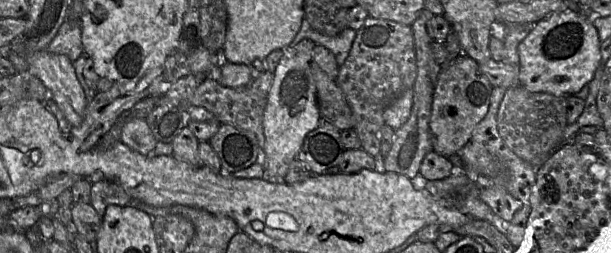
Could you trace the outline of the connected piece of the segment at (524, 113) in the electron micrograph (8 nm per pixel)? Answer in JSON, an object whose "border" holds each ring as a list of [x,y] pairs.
{"border":[[[521,86],[506,90],[497,114],[498,132],[507,147],[535,169],[541,167],[560,143],[567,127],[567,96],[530,92]]]}

